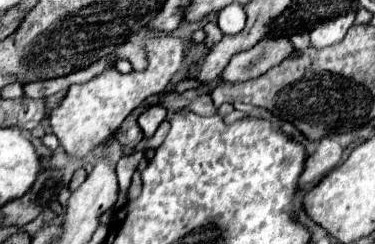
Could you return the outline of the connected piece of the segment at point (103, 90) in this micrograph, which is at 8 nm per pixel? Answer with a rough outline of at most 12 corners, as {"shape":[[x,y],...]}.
{"shape":[[201,23],[147,30],[145,71],[107,69],[71,85],[49,115],[65,151],[85,157],[149,95],[209,51]]}

